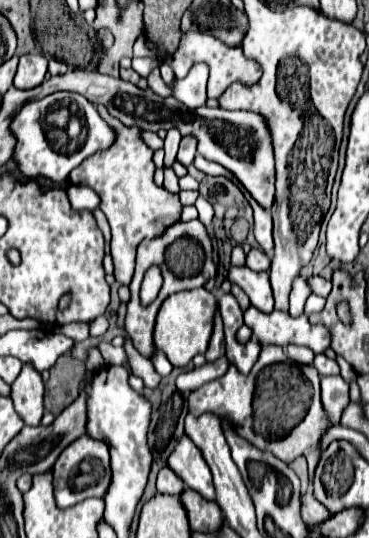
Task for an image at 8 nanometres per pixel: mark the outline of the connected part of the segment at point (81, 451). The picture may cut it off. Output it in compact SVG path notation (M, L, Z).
M87 434L79 436L79 440L71 442L59 454L51 472L53 472L53 494L59 508L71 508L91 496L103 498L103 492L107 492L107 484L111 482L109 448L99 440L91 440Z

